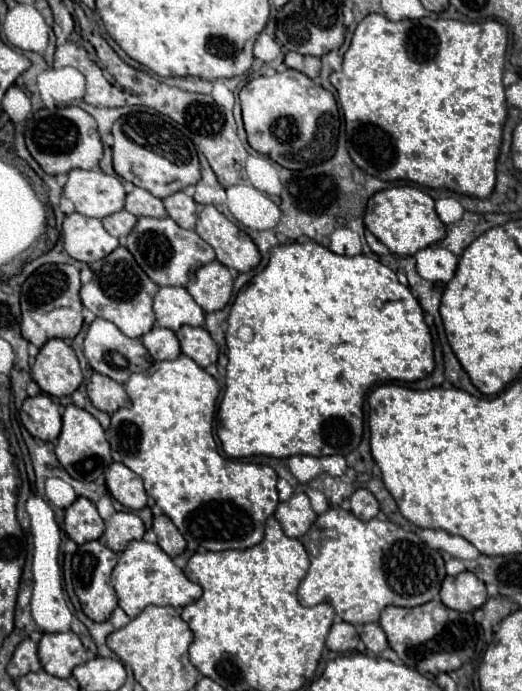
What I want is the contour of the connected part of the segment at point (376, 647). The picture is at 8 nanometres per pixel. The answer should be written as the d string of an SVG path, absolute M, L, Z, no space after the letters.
M364 624L362 632L360 632L360 640L374 654L380 654L382 650L388 648L388 640L386 640L386 634L380 628L380 624Z

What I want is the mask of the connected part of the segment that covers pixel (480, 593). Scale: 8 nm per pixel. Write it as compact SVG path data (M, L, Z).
M460 572L458 576L446 576L440 588L440 600L450 610L474 612L486 600L486 586L472 572Z

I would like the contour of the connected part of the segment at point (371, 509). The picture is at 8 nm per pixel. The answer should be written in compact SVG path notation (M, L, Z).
M358 488L352 496L350 496L350 504L352 504L352 514L360 520L372 520L378 516L378 500L372 496L372 492L368 492L366 488Z

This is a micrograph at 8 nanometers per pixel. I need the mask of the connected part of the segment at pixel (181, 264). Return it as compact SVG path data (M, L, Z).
M138 218L138 224L126 236L126 248L158 286L186 286L188 278L200 266L214 260L212 246L208 246L194 230L180 228L172 218Z

